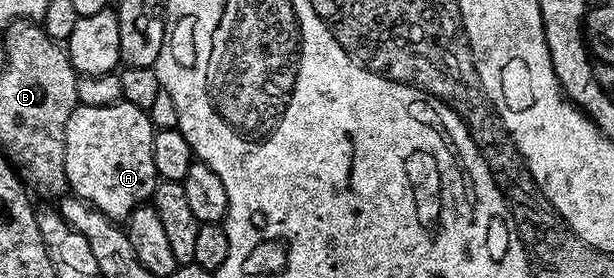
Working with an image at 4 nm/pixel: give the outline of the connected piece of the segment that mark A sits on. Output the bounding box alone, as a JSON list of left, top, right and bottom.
[64,100,160,222]

